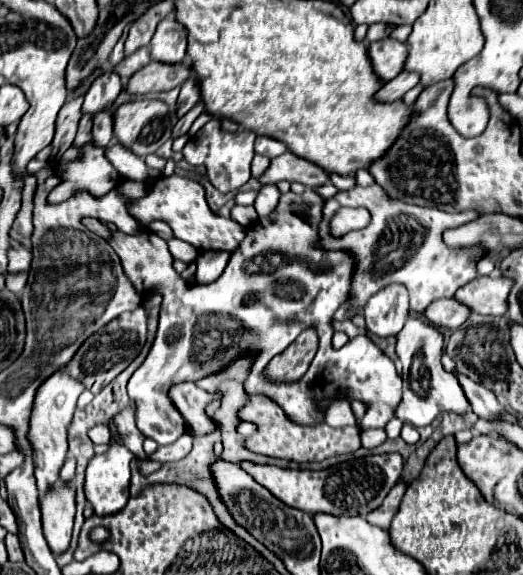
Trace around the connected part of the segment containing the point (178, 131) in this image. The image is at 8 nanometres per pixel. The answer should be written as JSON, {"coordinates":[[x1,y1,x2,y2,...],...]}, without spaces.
{"coordinates":[[199,101,187,114,178,120,172,130,172,137,179,137,186,134,196,118,204,112,204,104]]}

